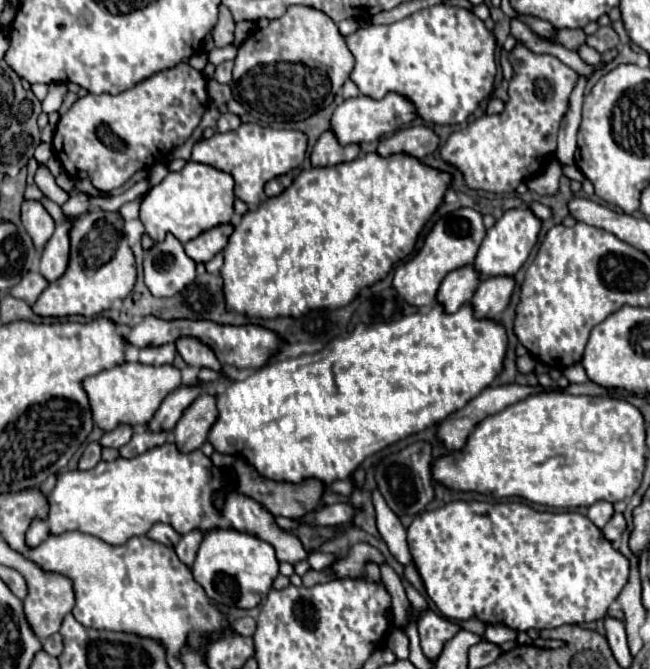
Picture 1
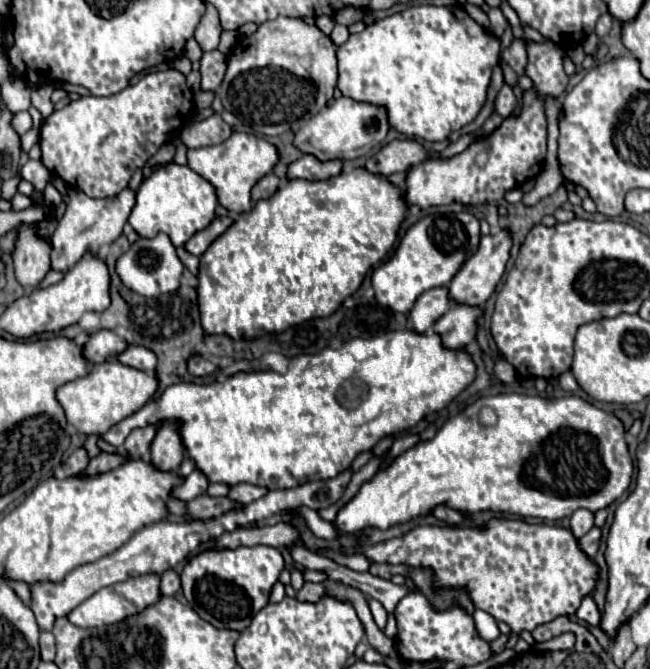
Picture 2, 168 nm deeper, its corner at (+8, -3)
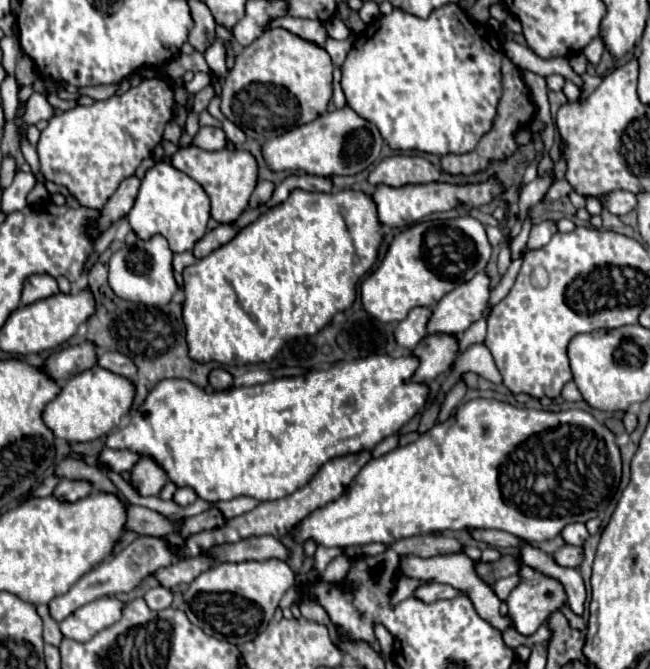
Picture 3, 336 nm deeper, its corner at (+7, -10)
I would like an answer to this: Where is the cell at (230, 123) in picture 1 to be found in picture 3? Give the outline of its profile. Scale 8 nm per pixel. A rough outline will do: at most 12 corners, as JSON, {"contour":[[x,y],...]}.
{"contour":[[202,126],[194,144],[204,150],[222,150],[226,134],[222,128]]}

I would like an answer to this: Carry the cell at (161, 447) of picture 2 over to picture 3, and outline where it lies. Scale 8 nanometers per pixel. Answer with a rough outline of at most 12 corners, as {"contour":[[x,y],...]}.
{"contour":[[142,456],[130,470],[140,496],[156,496],[166,484],[162,468]]}

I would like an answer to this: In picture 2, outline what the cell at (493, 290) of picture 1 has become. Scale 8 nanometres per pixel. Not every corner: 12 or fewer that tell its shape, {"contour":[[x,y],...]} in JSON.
{"contour":[[451,303],[433,325],[443,345],[469,345],[485,315],[481,305]]}

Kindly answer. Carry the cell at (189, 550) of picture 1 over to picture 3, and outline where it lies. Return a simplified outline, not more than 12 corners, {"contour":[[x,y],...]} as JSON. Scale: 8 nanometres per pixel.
{"contour":[[156,586],[144,594],[152,610],[164,610],[172,604],[172,592]]}

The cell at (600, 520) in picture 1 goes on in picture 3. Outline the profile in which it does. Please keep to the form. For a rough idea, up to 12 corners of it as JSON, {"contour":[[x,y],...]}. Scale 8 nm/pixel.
{"contour":[[568,524],[560,532],[570,546],[582,546],[590,534],[584,524]]}

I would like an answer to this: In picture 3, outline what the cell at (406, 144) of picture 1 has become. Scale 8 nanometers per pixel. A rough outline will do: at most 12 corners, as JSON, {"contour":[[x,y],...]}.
{"contour":[[420,156],[384,158],[370,184],[406,186],[440,180]]}

